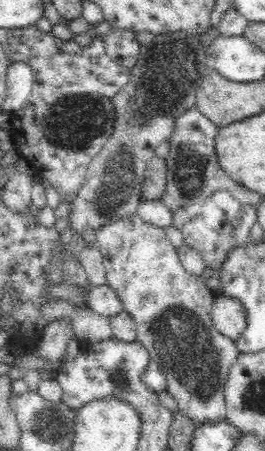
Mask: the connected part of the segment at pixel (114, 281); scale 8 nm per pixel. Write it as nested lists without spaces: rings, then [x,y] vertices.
[[[137,213],[114,223],[100,226],[96,231],[97,245],[103,255],[107,284],[116,292],[137,325],[137,340],[147,349],[167,379],[165,389],[176,401],[179,411],[196,426],[226,420],[224,385],[230,367],[236,363],[241,351],[236,342],[222,335],[212,321],[211,309],[216,294],[206,286],[201,276],[188,271],[178,260],[178,250],[171,245],[162,227],[148,223]]]

